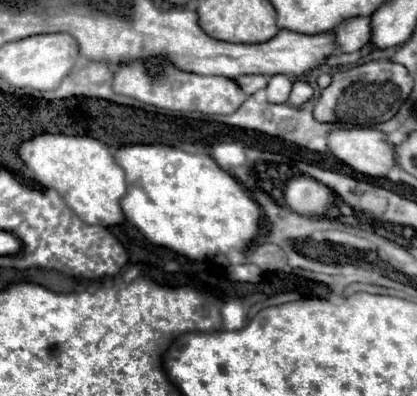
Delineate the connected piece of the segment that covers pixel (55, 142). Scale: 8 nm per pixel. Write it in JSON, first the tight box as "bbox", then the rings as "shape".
{"bbox":[18,133,126,227],"shape":[[[40,133],[20,143],[18,155],[26,165],[26,173],[40,185],[56,189],[84,223],[110,227],[124,221],[120,199],[126,193],[126,181],[124,171],[114,161],[116,151],[118,147],[112,147],[94,137]]]}

